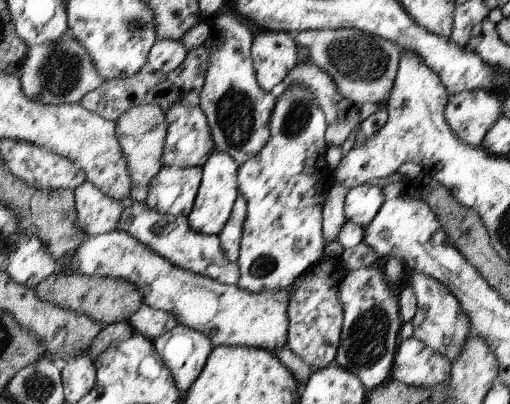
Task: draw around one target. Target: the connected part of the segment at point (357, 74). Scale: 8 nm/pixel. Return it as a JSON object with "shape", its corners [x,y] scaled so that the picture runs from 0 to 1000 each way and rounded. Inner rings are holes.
{"shape":[[[698,69],[602,74],[575,89],[580,109],[602,124],[608,156],[649,188],[678,250],[708,265],[718,252],[741,257],[759,245],[786,151],[786,129],[773,106]]]}

